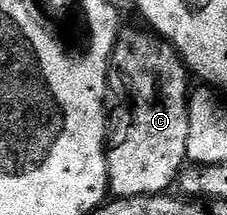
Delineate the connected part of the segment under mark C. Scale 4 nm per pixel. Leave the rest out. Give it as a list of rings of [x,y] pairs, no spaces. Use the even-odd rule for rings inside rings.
[[[140,27],[120,30],[113,56],[114,70],[123,74],[131,94],[131,116],[110,132],[106,148],[107,185],[110,194],[120,199],[170,192],[188,162],[189,68],[166,39]]]

